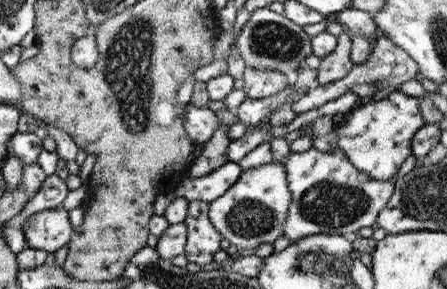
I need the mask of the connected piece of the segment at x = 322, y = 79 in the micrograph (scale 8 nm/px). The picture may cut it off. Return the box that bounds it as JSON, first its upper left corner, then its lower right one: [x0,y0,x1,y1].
[315,30,354,86]

